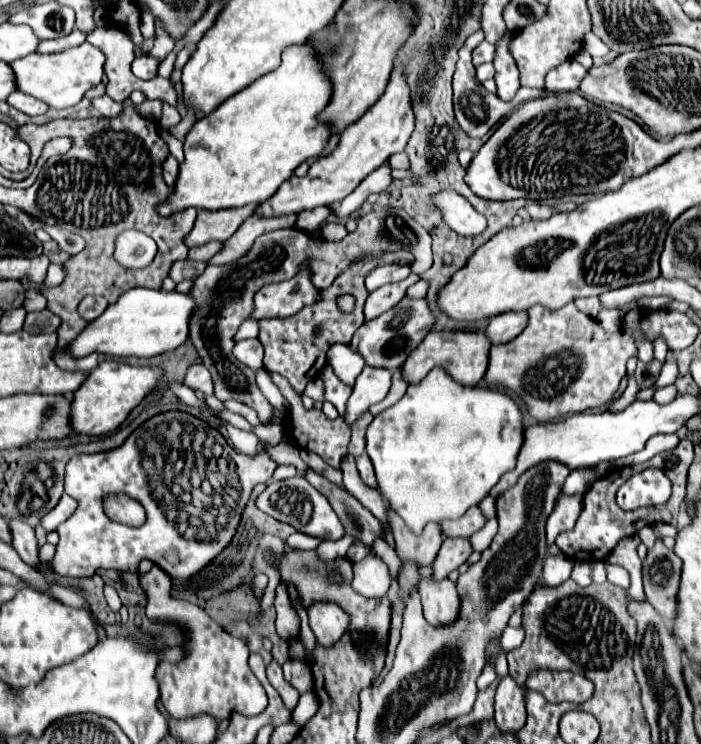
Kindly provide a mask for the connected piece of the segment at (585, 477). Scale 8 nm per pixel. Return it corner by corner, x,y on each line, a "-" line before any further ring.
578,468
572,470
572,474
566,478
564,488
560,496
574,496
574,494
584,494
594,482
594,468

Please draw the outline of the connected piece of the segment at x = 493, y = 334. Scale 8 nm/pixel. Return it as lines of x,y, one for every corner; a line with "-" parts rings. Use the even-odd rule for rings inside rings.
504,312
500,316
494,316
488,324
488,338
492,344
504,344
514,340
528,324
528,312

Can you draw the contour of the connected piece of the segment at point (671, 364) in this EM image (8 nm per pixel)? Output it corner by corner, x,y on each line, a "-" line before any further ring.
669,360
664,363
661,373
656,381
657,389
673,384
678,376
678,364
675,360

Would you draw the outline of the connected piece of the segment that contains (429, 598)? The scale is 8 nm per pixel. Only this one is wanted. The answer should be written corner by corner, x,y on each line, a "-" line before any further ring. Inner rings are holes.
418,566
418,572
420,572
418,590
422,596
424,618
432,626
454,622
458,618
458,608
460,608
456,584
450,582
448,578
444,578
440,582
434,580
432,566

